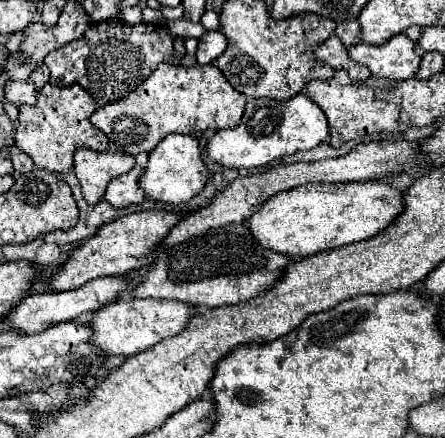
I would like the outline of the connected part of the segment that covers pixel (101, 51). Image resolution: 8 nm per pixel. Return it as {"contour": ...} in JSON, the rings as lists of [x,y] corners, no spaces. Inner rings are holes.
{"contour":[[[122,18],[90,24],[88,30],[74,42],[50,52],[44,60],[44,64],[50,68],[50,82],[56,86],[70,86],[80,84],[94,100],[104,106],[108,102],[116,102],[122,98],[124,90],[136,90],[154,70],[158,64],[174,64],[174,66],[196,66],[196,44],[198,40],[186,38],[186,56],[174,58],[172,56],[172,44],[174,36],[168,34],[166,26],[162,24],[128,24]],[[122,84],[122,86],[118,86]]]}

